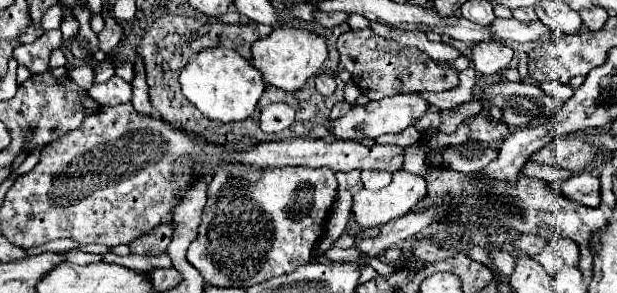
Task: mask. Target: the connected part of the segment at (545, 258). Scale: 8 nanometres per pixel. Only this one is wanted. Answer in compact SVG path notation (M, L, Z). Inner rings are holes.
M550 239L548 245L534 255L536 261L540 261L540 265L552 275L562 267L568 265L578 265L578 245L570 239Z

